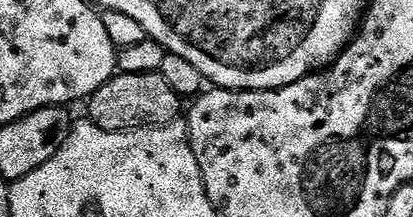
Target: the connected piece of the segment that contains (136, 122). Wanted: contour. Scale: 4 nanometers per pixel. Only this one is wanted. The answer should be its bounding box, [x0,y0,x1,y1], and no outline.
[87,72,182,133]

